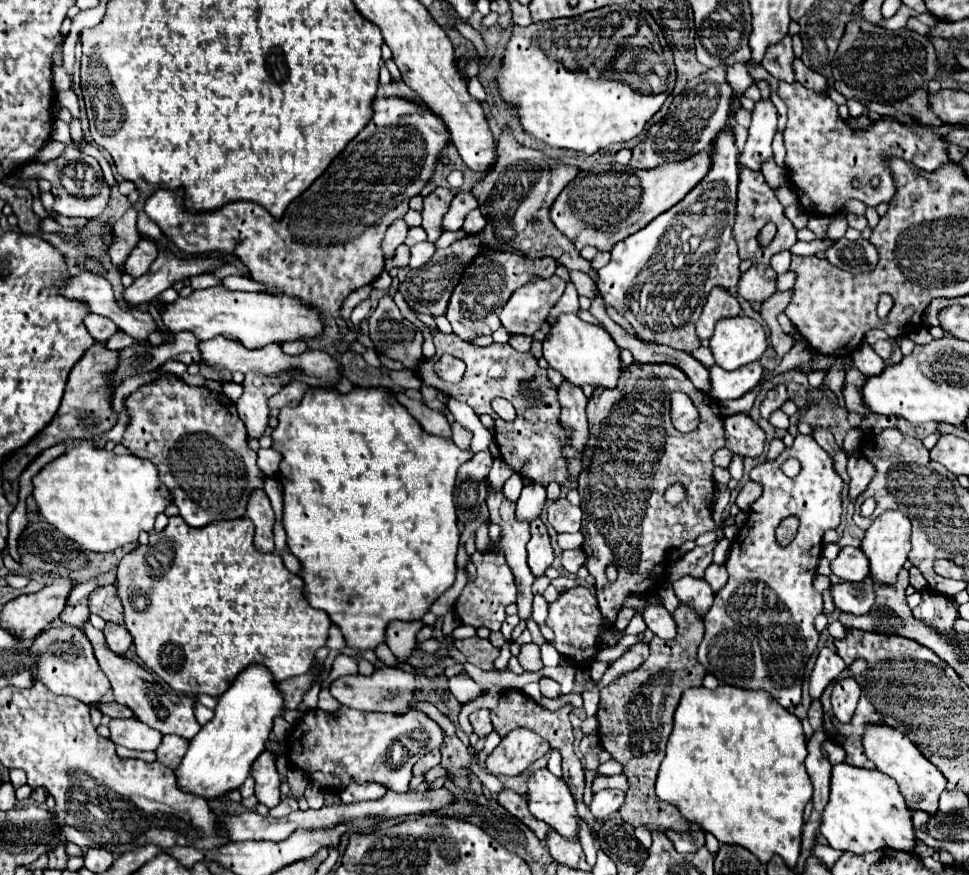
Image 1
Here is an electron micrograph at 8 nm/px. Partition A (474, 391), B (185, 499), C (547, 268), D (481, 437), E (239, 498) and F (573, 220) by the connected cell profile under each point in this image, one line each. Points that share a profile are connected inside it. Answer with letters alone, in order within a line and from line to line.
A
B E
C
D
F

